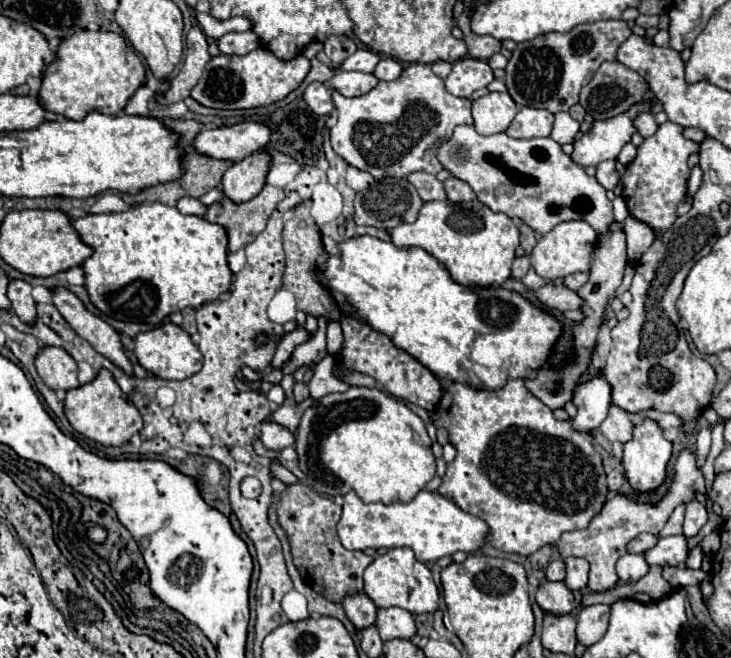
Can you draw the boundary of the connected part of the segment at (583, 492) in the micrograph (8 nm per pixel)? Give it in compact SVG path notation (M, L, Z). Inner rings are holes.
M509 379L505 387L501 389L495 389L495 391L489 391L489 389L473 389L465 383L453 383L449 385L445 391L443 391L443 397L441 401L437 403L437 409L433 411L433 423L435 427L443 427L449 431L449 443L457 449L457 455L451 463L447 463L447 473L443 477L443 483L439 487L439 493L447 499L453 499L453 503L457 507L461 507L465 513L471 513L479 519L483 519L487 525L489 525L489 537L487 541L501 549L501 551L507 551L507 553L517 553L517 555L531 555L535 553L537 549L541 549L543 545L551 545L555 543L565 531L575 531L575 529L585 529L589 525L589 521L601 511L609 491L607 491L607 479L605 479L605 471L603 471L603 465L601 465L601 457L599 453L595 451L593 443L577 433L569 421L557 421L551 413L551 409L547 405L543 405L537 397L533 397L521 379Z

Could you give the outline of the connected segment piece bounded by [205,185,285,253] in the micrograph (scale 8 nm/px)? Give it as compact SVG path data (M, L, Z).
M265 185L257 197L241 205L223 197L221 201L207 207L205 219L209 223L225 227L229 237L229 251L235 253L247 243L251 243L265 229L269 215L283 197L283 189Z

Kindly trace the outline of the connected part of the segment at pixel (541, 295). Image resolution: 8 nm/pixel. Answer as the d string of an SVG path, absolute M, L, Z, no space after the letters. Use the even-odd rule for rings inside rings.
M553 281L553 283L547 283L545 287L537 289L535 291L537 299L549 307L549 309L559 309L559 311L567 311L567 309L579 309L583 303L581 303L581 297L567 289L563 285L563 281Z

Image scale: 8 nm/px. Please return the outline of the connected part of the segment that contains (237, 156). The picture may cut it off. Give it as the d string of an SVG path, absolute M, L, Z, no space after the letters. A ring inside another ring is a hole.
M243 121L231 127L201 129L193 139L193 149L201 155L235 163L265 147L267 141L269 127L261 123Z

